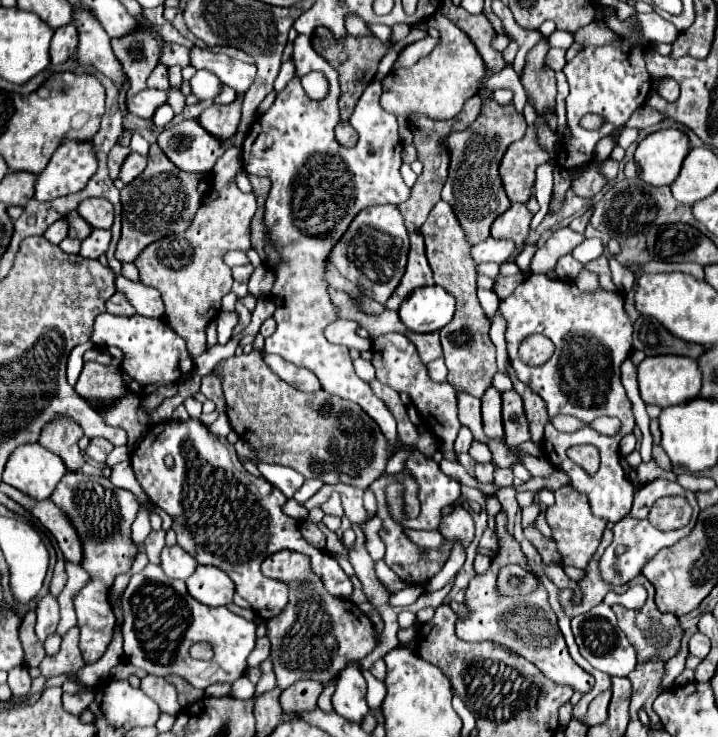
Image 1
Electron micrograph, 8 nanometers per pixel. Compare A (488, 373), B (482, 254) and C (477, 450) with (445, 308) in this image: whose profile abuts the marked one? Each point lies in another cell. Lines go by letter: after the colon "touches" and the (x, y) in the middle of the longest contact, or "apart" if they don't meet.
A: touches (454, 305)
B: apart
C: apart

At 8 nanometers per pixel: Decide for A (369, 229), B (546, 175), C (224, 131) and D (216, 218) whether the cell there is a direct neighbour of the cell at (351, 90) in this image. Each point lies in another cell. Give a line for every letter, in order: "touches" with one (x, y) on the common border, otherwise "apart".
A: apart
B: apart
C: apart
D: apart

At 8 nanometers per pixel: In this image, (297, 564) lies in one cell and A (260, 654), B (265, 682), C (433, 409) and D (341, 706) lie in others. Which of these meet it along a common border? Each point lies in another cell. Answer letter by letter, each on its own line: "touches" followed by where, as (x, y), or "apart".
A: touches (270, 646)
B: touches (273, 672)
C: apart
D: touches (345, 666)

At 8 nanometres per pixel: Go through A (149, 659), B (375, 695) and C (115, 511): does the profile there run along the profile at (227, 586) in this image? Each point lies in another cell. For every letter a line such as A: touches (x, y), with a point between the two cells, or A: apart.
A: touches (198, 599)
B: apart
C: apart

